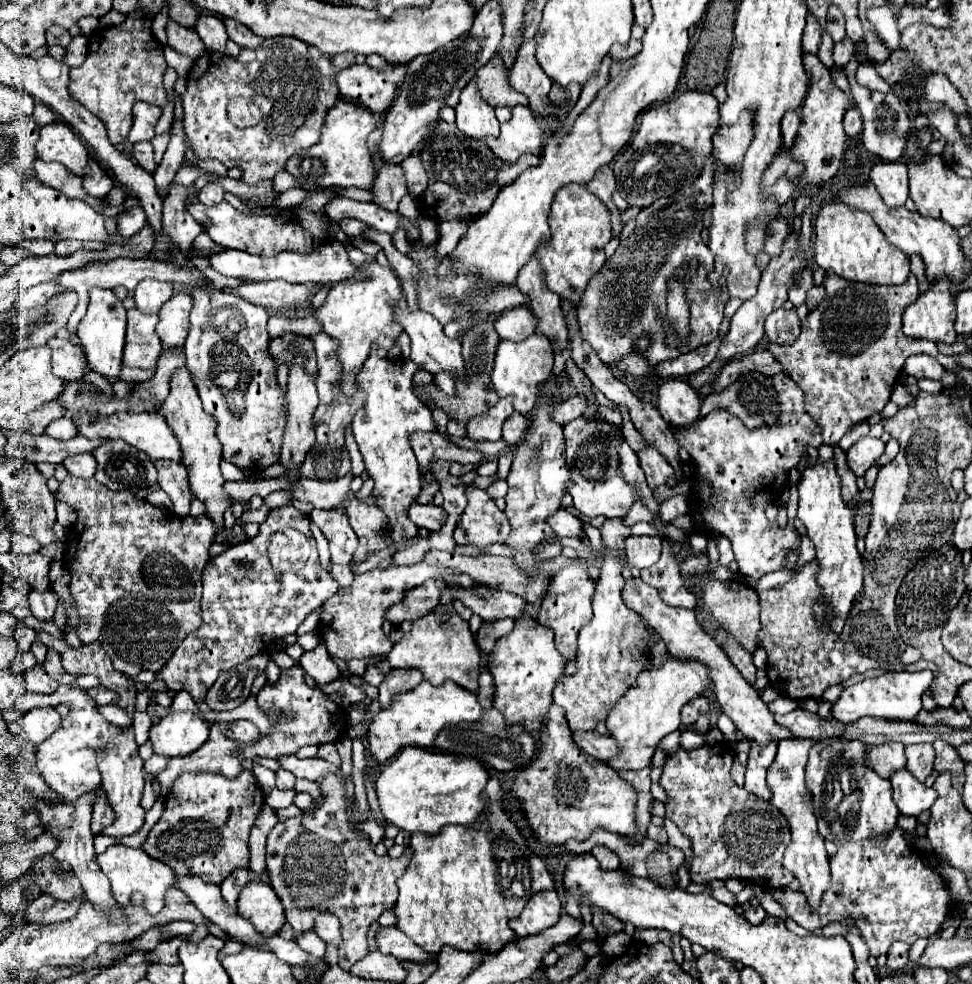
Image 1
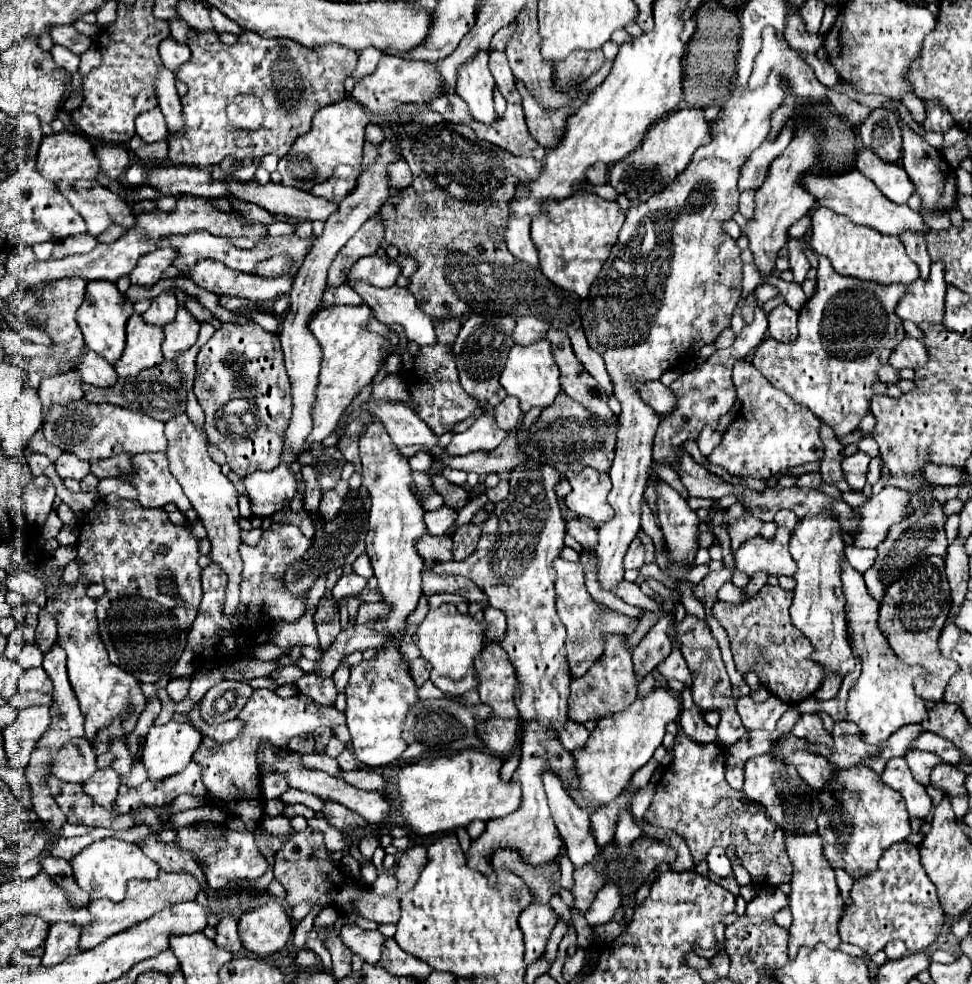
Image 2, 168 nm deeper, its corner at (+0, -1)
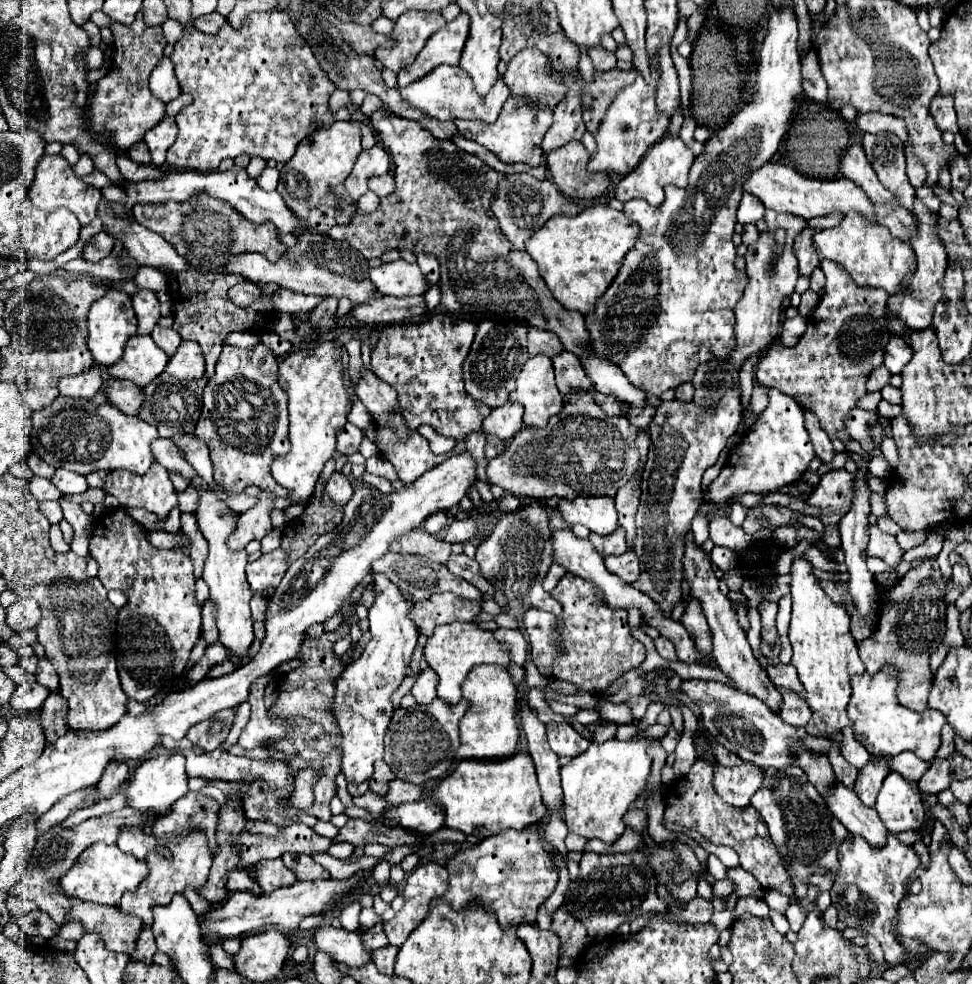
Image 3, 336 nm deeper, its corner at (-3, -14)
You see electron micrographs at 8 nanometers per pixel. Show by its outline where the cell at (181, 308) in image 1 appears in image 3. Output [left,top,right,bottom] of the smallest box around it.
[165,342,205,380]

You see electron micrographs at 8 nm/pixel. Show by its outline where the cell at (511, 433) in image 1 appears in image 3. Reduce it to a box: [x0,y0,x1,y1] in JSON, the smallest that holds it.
[483,400,523,440]

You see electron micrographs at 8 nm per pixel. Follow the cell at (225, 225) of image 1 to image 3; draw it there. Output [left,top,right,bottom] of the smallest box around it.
[101,184,125,202]

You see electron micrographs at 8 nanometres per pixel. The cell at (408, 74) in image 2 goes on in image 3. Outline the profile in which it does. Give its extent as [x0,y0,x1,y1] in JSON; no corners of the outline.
[399,66,509,122]

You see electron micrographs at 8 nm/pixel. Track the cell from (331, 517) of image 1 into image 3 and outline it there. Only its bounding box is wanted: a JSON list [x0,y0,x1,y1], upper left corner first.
[325,472,353,504]

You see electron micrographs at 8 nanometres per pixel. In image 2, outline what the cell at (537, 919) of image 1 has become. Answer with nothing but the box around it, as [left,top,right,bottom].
[520,903,558,965]

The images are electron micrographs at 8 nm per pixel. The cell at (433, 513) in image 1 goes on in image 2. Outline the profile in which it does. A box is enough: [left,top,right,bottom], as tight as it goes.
[426,505,456,535]

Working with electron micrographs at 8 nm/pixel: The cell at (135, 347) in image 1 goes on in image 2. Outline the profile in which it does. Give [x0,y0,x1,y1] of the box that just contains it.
[114,313,164,377]

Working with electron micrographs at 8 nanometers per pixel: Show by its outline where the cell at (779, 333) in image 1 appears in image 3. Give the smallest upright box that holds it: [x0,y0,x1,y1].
[779,316,807,346]

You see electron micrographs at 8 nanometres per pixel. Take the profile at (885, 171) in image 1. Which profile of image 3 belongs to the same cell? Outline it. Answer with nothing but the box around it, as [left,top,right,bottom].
[841,142,897,204]

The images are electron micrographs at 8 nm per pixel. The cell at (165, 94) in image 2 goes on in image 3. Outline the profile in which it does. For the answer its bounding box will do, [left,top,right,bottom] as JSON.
[149,58,181,102]

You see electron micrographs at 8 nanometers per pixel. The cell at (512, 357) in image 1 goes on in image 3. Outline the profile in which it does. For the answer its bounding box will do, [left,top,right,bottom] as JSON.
[509,356,563,428]

